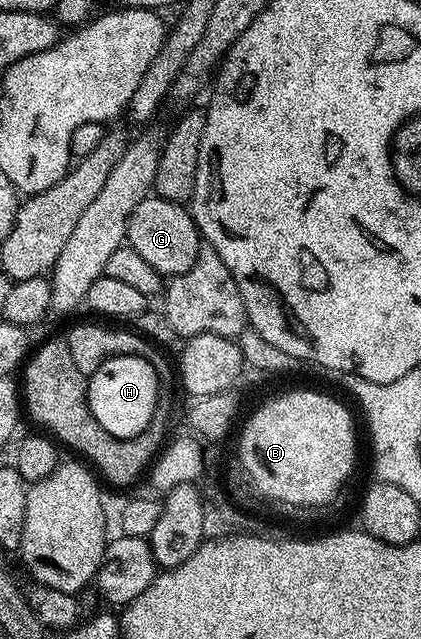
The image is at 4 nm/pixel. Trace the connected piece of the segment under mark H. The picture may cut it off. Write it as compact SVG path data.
M110 357L97 371L87 377L87 406L114 437L135 437L146 433L149 423L155 420L155 409L161 400L161 382L155 369L143 357Z

